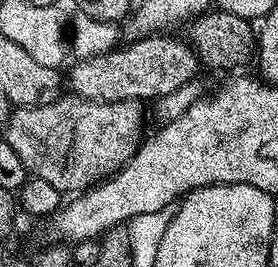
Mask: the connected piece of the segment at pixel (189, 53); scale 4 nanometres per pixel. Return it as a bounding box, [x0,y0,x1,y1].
[68,35,200,102]

